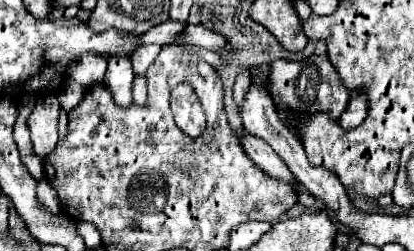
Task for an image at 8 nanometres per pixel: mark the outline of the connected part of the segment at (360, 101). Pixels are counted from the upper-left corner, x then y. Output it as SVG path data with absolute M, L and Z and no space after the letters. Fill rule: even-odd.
M355 93L355 95L351 95L349 105L347 105L345 113L341 115L339 125L341 125L341 129L355 129L357 125L363 123L365 117L367 117L367 101L365 101L365 95Z

